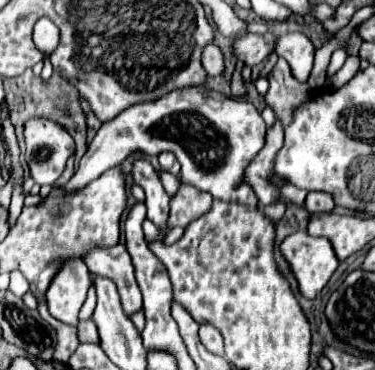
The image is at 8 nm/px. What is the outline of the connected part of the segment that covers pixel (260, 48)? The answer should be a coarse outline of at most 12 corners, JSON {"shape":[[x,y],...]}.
{"shape":[[246,34],[232,42],[232,54],[258,66],[272,52],[276,36]]}

